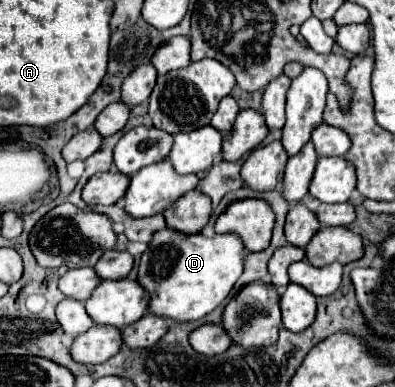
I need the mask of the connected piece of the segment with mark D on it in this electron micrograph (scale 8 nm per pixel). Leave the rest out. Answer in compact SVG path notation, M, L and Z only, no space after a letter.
M172 228L156 232L154 238L150 240L148 250L142 254L140 268L138 268L138 282L150 294L148 312L154 312L164 318L180 320L180 322L198 320L198 318L210 314L220 302L224 302L224 298L230 294L236 280L242 276L244 260L246 260L244 252L246 252L246 248L236 234L216 234L212 238L206 238L204 234L188 236L188 234L176 232Z

